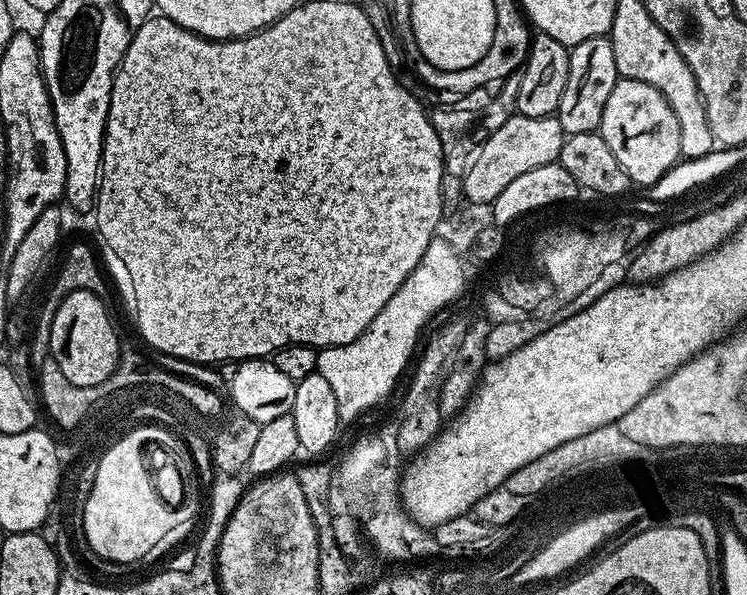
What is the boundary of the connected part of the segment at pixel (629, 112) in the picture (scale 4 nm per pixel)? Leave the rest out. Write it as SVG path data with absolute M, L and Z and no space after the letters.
M617 79L606 110L602 110L598 131L633 185L655 184L681 159L678 118L674 118L674 110L670 110L670 102L666 102L664 95L646 82Z

